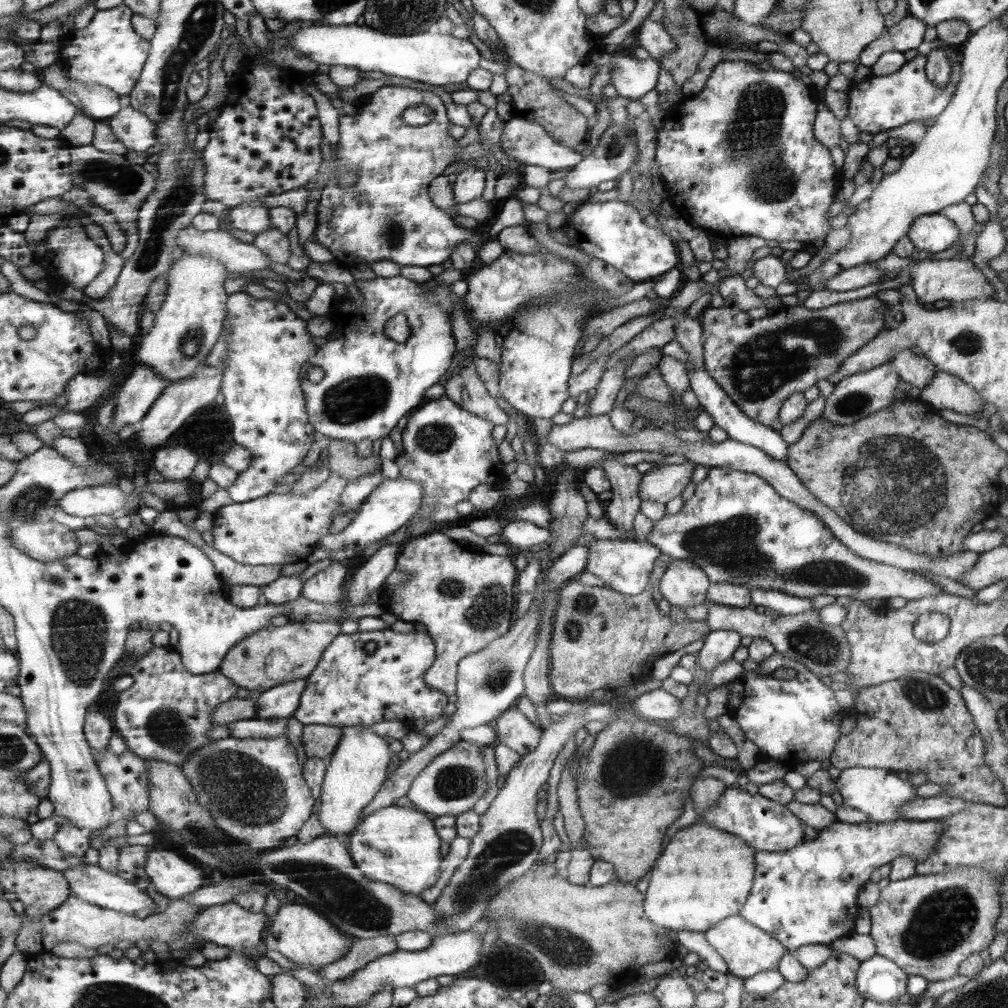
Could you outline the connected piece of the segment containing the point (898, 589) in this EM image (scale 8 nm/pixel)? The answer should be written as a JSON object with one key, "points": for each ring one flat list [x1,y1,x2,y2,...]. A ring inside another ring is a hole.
{"points":[[709,467,706,478,695,486,692,498,684,503,680,512,666,515,662,520,656,520,652,532,642,541,657,545,662,553,670,554,672,559,688,560,701,566,702,570,705,570,706,574,708,574,709,580,713,583,741,585,750,589,750,591,752,591,752,589,762,588,784,592,791,596,798,596,798,598,808,599,812,599,819,595,829,595,834,597,848,596,848,598,852,598,856,601,860,600,865,603,876,599,887,601,890,598,906,598,906,601,910,602,910,600,920,600,920,598,924,598,924,596,932,596,932,594,944,592,940,589,938,583,928,581,928,579,922,574,917,574,914,571,906,572,900,568,880,564,874,562,874,560,868,560,868,558,858,556,858,554,852,552,852,550,850,550,841,540,838,540,838,537,834,536,834,533,824,524,824,522,822,522,822,520,820,520,820,518,818,518,818,516,816,516,816,514,798,506,798,504,788,500,786,497,783,497,781,493,779,493,765,478,758,476,757,473,739,471,738,469,728,467]]}

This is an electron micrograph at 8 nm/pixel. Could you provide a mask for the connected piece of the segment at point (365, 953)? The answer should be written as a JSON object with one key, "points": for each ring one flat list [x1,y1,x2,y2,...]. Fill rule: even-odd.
{"points":[[393,935,365,939,355,937,350,952,347,952,340,960,324,965,317,974,332,983,343,980,352,975,355,970,364,968,368,962,396,950,398,948]]}

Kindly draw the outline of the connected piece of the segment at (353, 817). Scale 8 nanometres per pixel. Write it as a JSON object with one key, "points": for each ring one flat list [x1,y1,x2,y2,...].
{"points":[[368,725,342,728,341,742,327,760,324,780,321,784,319,821,325,826,326,834,336,835,338,840,347,842,362,820,364,810,377,796,386,780,390,764,390,748,382,736]]}

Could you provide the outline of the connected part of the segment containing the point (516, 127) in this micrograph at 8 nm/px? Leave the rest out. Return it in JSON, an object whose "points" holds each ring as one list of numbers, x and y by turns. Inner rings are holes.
{"points":[[513,117,505,122,501,135,500,146,510,159,524,163,525,165,535,165,540,168,548,169,551,172,562,171,563,169,573,169,578,162,582,162,582,154,575,152,574,149,567,148,558,143,548,132,540,126,520,117]]}

